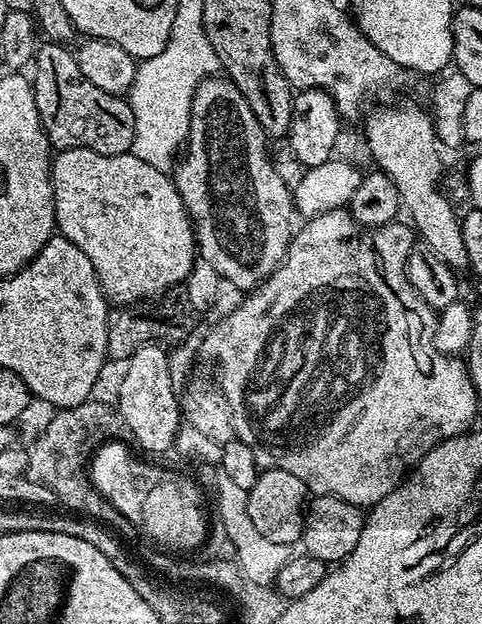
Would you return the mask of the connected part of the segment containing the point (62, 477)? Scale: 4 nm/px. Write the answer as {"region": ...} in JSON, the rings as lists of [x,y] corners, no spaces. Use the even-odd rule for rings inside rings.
{"region":[[[90,399],[79,403],[75,407],[67,407],[66,409],[56,410],[49,421],[49,426],[38,435],[33,441],[33,446],[28,446],[28,457],[26,459],[25,473],[28,478],[35,483],[42,484],[48,490],[53,491],[56,500],[64,506],[66,510],[72,511],[77,515],[84,515],[86,518],[92,519],[105,526],[106,529],[114,534],[134,532],[133,524],[124,517],[122,513],[109,502],[106,497],[101,496],[94,487],[93,482],[89,480],[89,463],[93,459],[94,453],[100,445],[105,445],[109,441],[119,441],[126,436],[124,419],[121,418],[117,409],[112,404],[104,405],[98,399]]]}

